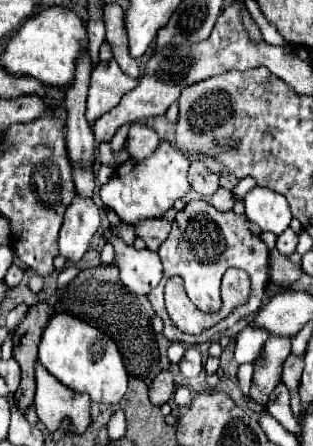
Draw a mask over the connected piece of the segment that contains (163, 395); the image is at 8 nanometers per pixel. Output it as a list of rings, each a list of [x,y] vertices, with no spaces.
[[[161,371],[153,383],[149,385],[149,399],[155,405],[163,405],[169,401],[169,397],[173,395],[175,385],[173,385],[173,373],[171,371]]]

